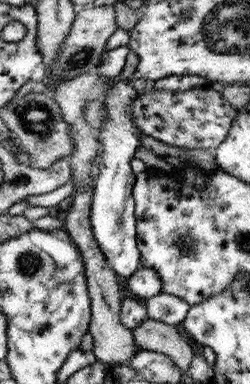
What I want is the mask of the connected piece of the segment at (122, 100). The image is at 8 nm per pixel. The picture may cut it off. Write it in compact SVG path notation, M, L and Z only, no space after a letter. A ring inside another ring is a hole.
M172 76L150 83L135 83L130 78L118 81L101 98L106 112L106 120L96 137L103 144L97 162L97 173L92 190L92 203L90 206L90 222L98 246L103 255L109 260L114 272L125 280L133 277L142 269L141 252L138 242L135 242L135 216L133 216L133 184L136 176L131 170L131 159L135 158L137 147L142 145L142 132L134 125L134 115L131 114L132 102L147 89L165 89L172 91L189 90L195 87L206 86L208 81L202 76Z

